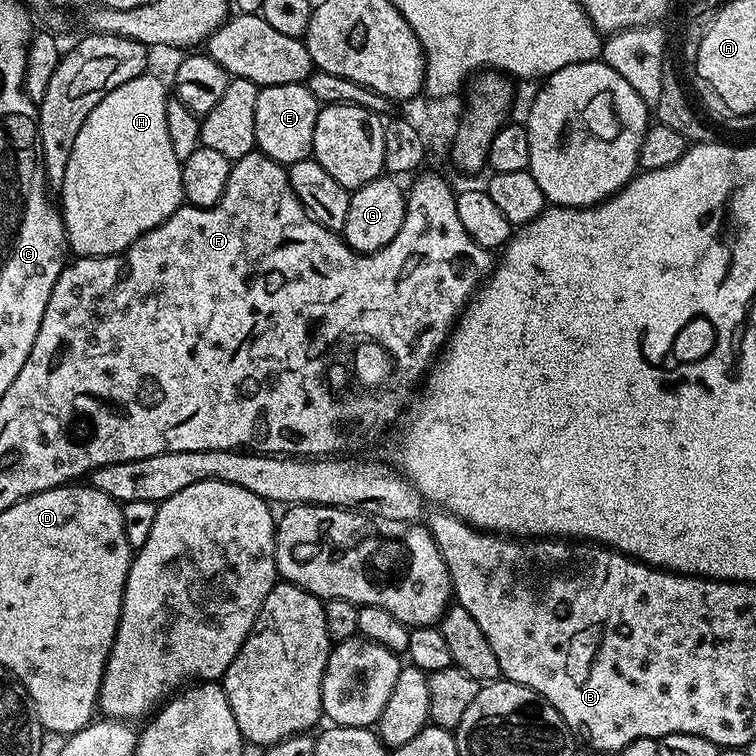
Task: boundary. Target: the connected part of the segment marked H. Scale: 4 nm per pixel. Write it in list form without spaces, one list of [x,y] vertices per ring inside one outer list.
[[[152,75],[139,76],[118,86],[118,90],[110,90],[110,94],[90,110],[90,118],[86,118],[82,130],[78,130],[78,138],[74,138],[74,150],[70,162],[66,162],[64,185],[58,189],[58,200],[60,196],[69,249],[76,252],[77,257],[116,256],[125,252],[139,236],[166,222],[170,214],[185,203],[182,162],[174,154],[166,130],[170,92]]]

